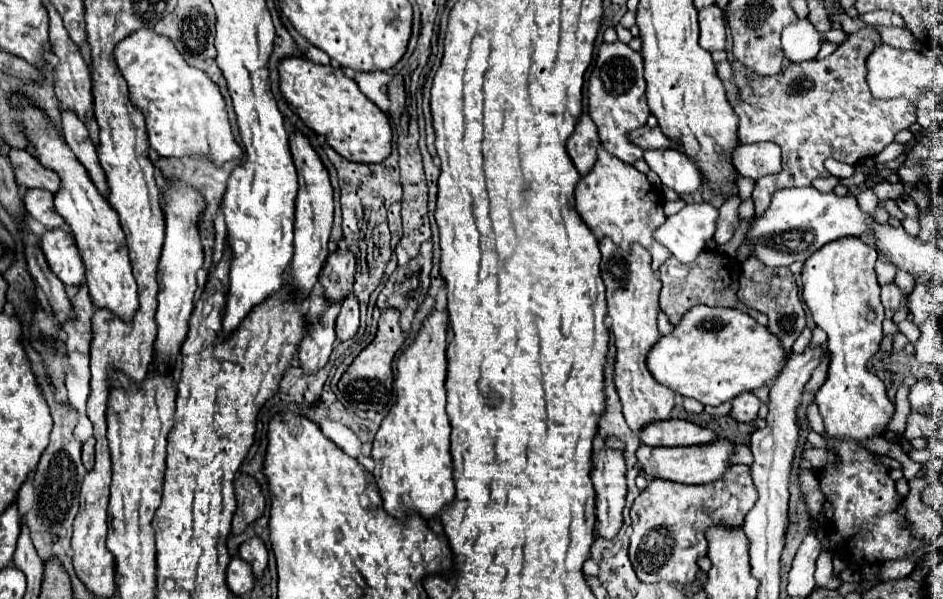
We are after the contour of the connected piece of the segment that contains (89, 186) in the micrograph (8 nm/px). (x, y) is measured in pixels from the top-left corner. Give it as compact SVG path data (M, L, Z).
M16 96L16 98L12 98L12 104L22 106L22 120L24 120L34 156L46 168L52 168L54 172L58 172L58 176L62 180L60 190L54 194L54 206L56 206L56 212L66 220L66 224L74 232L76 246L80 250L80 258L86 266L86 282L88 282L92 304L98 310L100 308L112 310L112 314L116 314L118 318L124 318L124 322L132 322L132 318L136 316L136 310L138 310L138 286L132 276L126 236L118 222L118 214L104 200L104 198L108 198L108 182L104 180L104 170L96 158L96 146L92 144L84 122L80 122L72 110L64 110L62 112L62 126L64 126L64 140L66 140L64 142L60 138L58 130L28 100Z

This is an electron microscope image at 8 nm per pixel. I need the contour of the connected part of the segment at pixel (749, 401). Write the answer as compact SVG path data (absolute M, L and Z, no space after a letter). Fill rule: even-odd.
M744 392L732 400L730 416L740 422L750 422L758 416L758 408L760 408L760 398L754 396L752 392Z

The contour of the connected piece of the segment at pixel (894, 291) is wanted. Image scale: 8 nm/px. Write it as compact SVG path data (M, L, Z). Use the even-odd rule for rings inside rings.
M894 282L884 284L882 286L882 304L886 304L886 308L892 312L898 312L900 308L908 310L908 296L902 294L902 290Z

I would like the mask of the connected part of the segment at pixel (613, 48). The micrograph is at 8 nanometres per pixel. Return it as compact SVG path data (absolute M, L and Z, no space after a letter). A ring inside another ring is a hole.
M604 42L598 50L596 66L594 66L594 70L590 74L590 82L588 82L588 114L598 124L602 146L604 146L604 150L608 150L608 154L612 154L628 164L634 164L646 152L642 146L636 146L628 138L628 134L632 130L644 126L646 118L650 116L650 108L646 104L646 96L644 96L644 76L642 76L644 64L642 62L644 60L642 60L640 52L632 50L628 44Z

